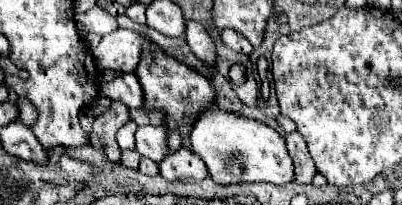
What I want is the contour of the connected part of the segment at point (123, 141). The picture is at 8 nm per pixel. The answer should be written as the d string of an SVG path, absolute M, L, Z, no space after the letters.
M128 121L126 125L122 125L116 133L116 141L120 145L120 149L134 149L134 133L136 133L138 125L134 121Z

